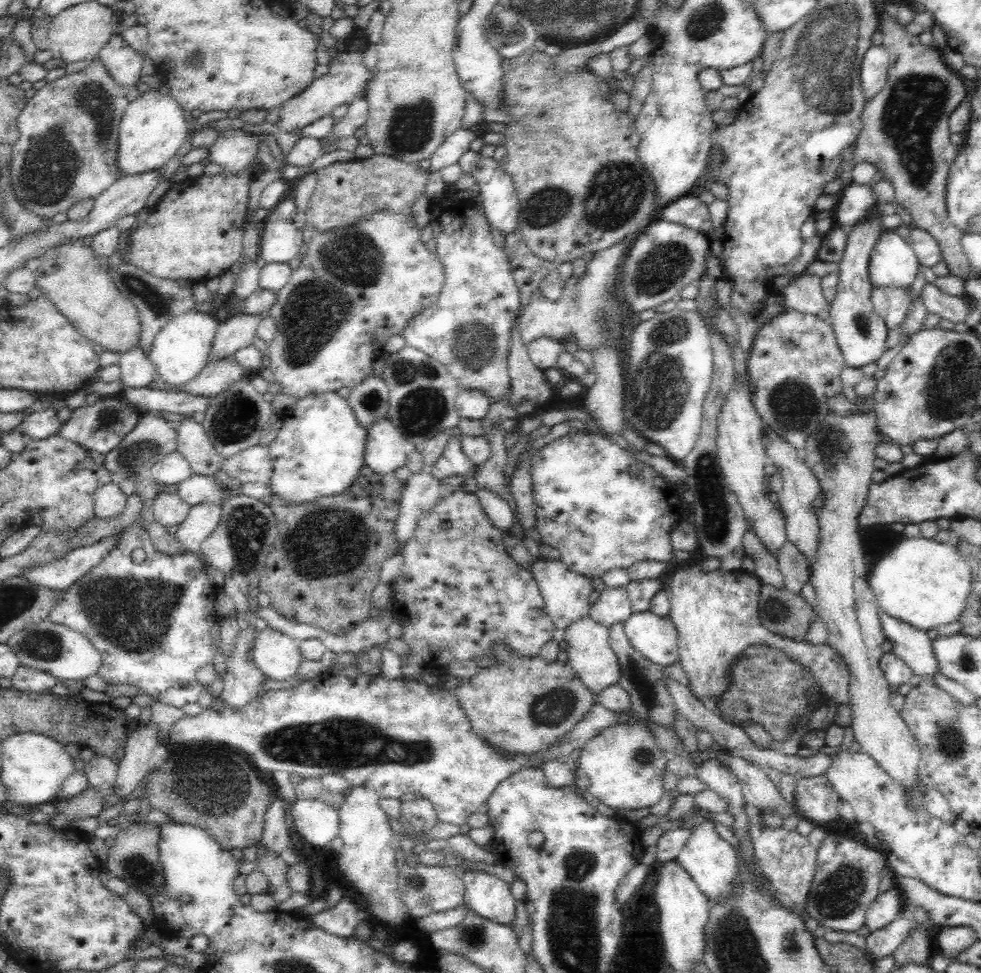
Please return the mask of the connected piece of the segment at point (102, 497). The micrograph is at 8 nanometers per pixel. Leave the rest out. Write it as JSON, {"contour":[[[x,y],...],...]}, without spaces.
{"contour":[[[116,480],[100,486],[94,494],[94,521],[108,521],[124,513],[127,496]]]}

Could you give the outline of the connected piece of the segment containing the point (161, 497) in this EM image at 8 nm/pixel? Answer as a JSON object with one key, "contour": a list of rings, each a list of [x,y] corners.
{"contour":[[[159,490],[153,498],[154,517],[160,525],[178,526],[187,518],[191,506],[185,503],[178,493]]]}

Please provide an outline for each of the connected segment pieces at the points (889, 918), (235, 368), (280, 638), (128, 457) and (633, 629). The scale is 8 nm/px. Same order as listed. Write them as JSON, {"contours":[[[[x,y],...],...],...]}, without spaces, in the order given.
{"contours":[[[[896,887],[879,893],[876,900],[872,902],[868,912],[866,912],[865,925],[872,931],[880,930],[888,926],[896,917],[903,912],[906,904],[902,898],[902,892]]],[[[233,355],[225,356],[221,359],[211,360],[206,364],[206,368],[200,372],[194,380],[190,380],[186,386],[181,386],[185,388],[185,390],[196,396],[209,396],[214,397],[218,396],[218,394],[228,390],[230,386],[236,384],[238,380],[242,380],[242,378],[252,377],[254,374],[245,369],[244,366],[240,365],[240,363],[234,360]]],[[[270,626],[256,636],[253,659],[260,673],[276,682],[296,679],[304,659],[293,638]]],[[[150,411],[143,412],[136,426],[124,436],[118,446],[109,450],[104,456],[103,467],[116,478],[133,475],[146,475],[154,464],[162,460],[169,452],[177,450],[175,427]]],[[[633,612],[624,621],[624,632],[636,650],[662,668],[680,658],[678,631],[669,615]]]]}

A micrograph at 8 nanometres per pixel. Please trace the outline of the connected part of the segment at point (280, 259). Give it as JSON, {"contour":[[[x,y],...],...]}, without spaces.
{"contour":[[[282,199],[261,222],[258,256],[270,263],[286,264],[300,254],[302,230],[296,229],[292,218],[298,212],[294,199]]]}

